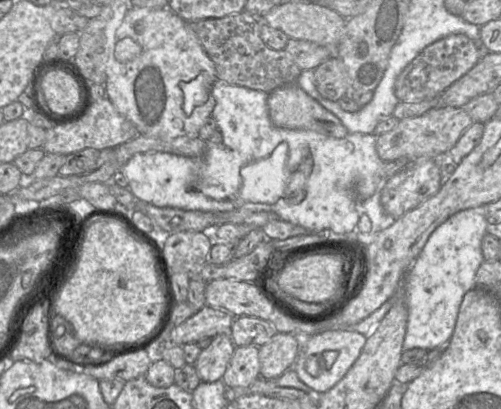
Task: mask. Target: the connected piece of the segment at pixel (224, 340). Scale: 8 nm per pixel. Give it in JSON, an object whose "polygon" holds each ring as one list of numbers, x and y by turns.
{"polygon":[[229,333,213,337,211,344,201,350,194,363,201,381,212,383,222,380,235,348]]}

